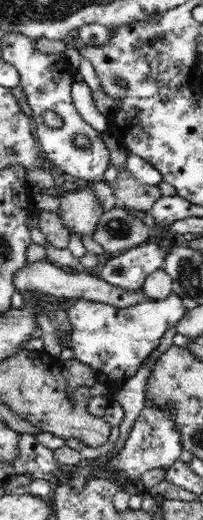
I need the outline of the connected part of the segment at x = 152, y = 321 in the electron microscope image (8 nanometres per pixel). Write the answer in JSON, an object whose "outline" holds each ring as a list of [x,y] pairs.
{"outline":[[[170,292],[164,300],[144,300],[128,308],[76,299],[68,309],[71,333],[64,337],[58,329],[57,336],[62,348],[70,348],[74,358],[98,370],[98,373],[114,366],[122,376],[132,378],[143,360],[156,350],[164,332],[175,326],[186,312],[183,300],[175,292]]]}

